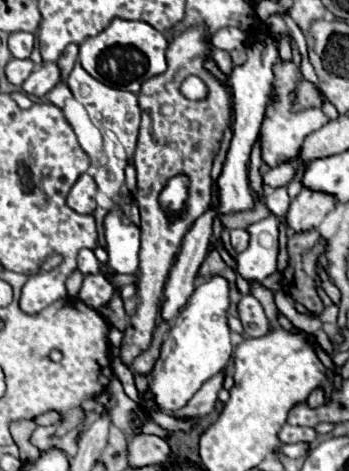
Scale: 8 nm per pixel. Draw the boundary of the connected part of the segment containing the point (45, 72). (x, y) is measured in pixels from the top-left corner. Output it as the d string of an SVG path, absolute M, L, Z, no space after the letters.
M53 62L53 64L43 64L39 68L35 68L31 72L31 76L23 82L23 90L29 94L29 96L45 96L51 88L55 88L57 84L61 82L61 70L59 66Z

